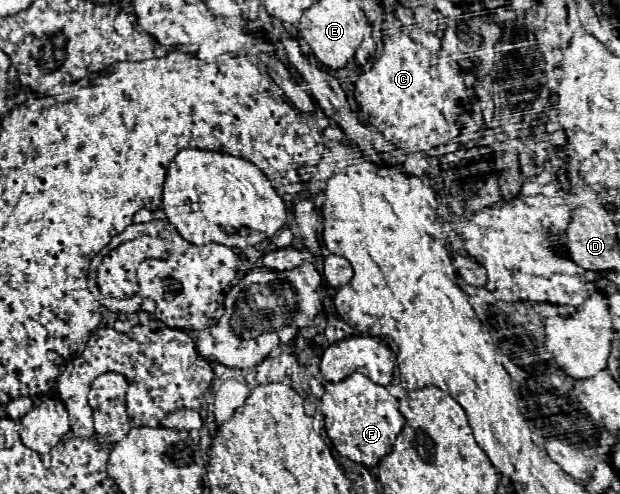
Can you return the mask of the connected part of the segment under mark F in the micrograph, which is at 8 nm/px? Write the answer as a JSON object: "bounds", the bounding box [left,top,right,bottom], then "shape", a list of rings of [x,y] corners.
{"bounds":[319,372,406,466],"shape":[[[352,372],[350,376],[346,376],[346,380],[326,383],[319,409],[324,417],[326,434],[338,454],[366,466],[376,464],[392,450],[396,434],[406,424],[398,400],[384,386],[374,384],[362,372]]]}

